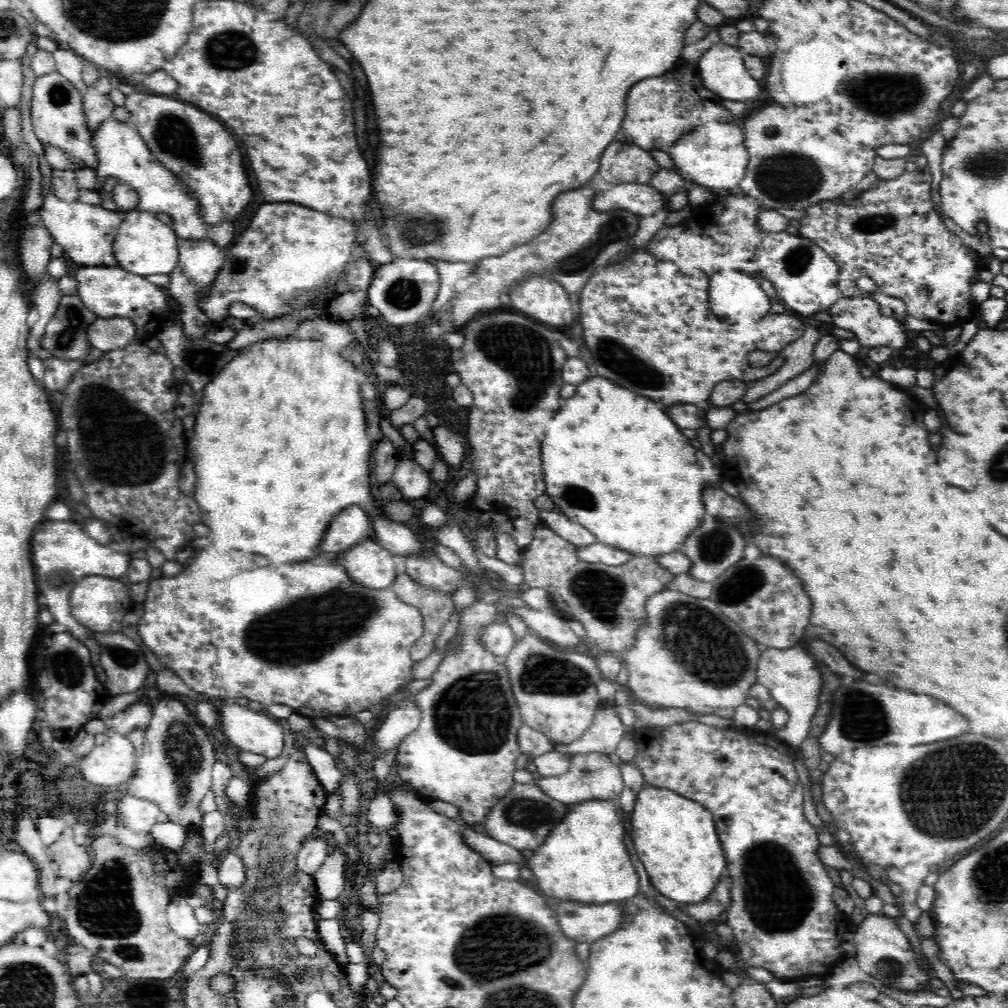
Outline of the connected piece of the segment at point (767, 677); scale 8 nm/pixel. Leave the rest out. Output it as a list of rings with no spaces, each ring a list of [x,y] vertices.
[[[762,648],[756,676],[758,683],[766,686],[772,698],[780,704],[789,715],[788,722],[782,728],[773,731],[774,736],[788,748],[798,751],[800,743],[810,732],[810,720],[818,710],[818,700],[822,689],[822,674],[816,668],[815,658],[804,648],[772,649]]]

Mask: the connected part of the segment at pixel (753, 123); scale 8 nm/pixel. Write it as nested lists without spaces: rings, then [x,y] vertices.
[[[766,106],[766,108],[754,112],[754,114],[748,116],[746,120],[741,120],[741,127],[744,136],[746,136],[744,144],[746,144],[745,148],[747,148],[749,154],[749,163],[746,174],[740,181],[740,190],[742,190],[746,196],[750,196],[750,198],[753,198],[753,200],[758,202],[762,209],[770,208],[770,210],[772,210],[772,208],[794,208],[794,210],[805,210],[808,209],[808,206],[815,206],[818,202],[839,198],[840,195],[844,194],[849,188],[856,186],[862,178],[866,178],[866,174],[873,170],[874,159],[877,157],[874,148],[861,145],[854,140],[845,140],[840,133],[836,133],[833,130],[826,130],[826,128],[822,128],[818,122],[810,122],[808,118],[800,118],[796,112],[788,112],[788,110],[782,108],[782,106]]]

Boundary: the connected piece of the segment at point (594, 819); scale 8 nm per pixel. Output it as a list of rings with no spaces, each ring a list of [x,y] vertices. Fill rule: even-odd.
[[[618,800],[570,803],[564,820],[527,860],[518,849],[482,835],[479,829],[463,826],[462,834],[464,842],[493,865],[513,862],[528,867],[546,896],[558,898],[562,903],[576,903],[577,906],[622,904],[638,894],[640,876],[624,845],[624,818],[619,811]]]

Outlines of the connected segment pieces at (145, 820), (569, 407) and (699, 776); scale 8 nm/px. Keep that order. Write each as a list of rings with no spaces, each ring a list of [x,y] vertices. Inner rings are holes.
[[[123,792],[119,796],[117,810],[118,826],[124,826],[142,835],[150,833],[150,829],[160,814],[158,803]]]
[[[600,376],[588,378],[576,396],[564,402],[560,414],[548,424],[542,442],[545,493],[570,520],[588,529],[598,541],[630,555],[654,558],[676,552],[676,548],[702,524],[706,514],[702,490],[722,482],[718,466],[700,450],[690,446],[681,428],[664,412],[660,402],[630,394]]]
[[[682,721],[670,726],[652,726],[646,732],[644,732],[644,727],[640,727],[640,730],[634,732],[634,736],[636,736],[638,747],[633,762],[640,769],[646,784],[676,791],[678,794],[684,795],[684,798],[692,799],[694,802],[701,804],[712,813],[718,832],[717,836],[719,836],[721,842],[721,850],[723,850],[725,856],[728,877],[731,878],[732,882],[729,890],[732,904],[726,911],[728,917],[726,924],[732,929],[736,938],[736,948],[738,948],[740,958],[746,964],[750,964],[750,967],[770,970],[776,980],[780,980],[780,978],[798,978],[798,980],[802,980],[802,978],[810,978],[810,976],[816,976],[816,974],[826,974],[828,976],[832,972],[832,966],[842,958],[842,953],[844,953],[842,941],[844,933],[851,923],[851,917],[838,910],[838,906],[834,902],[834,888],[836,888],[835,881],[837,878],[824,869],[824,863],[820,862],[816,853],[821,844],[816,829],[812,827],[812,824],[803,814],[804,790],[802,784],[798,781],[794,760],[782,750],[776,750],[772,746],[764,746],[762,742],[756,742],[756,740],[748,738],[746,732],[734,732],[734,727],[718,728],[699,721]]]

